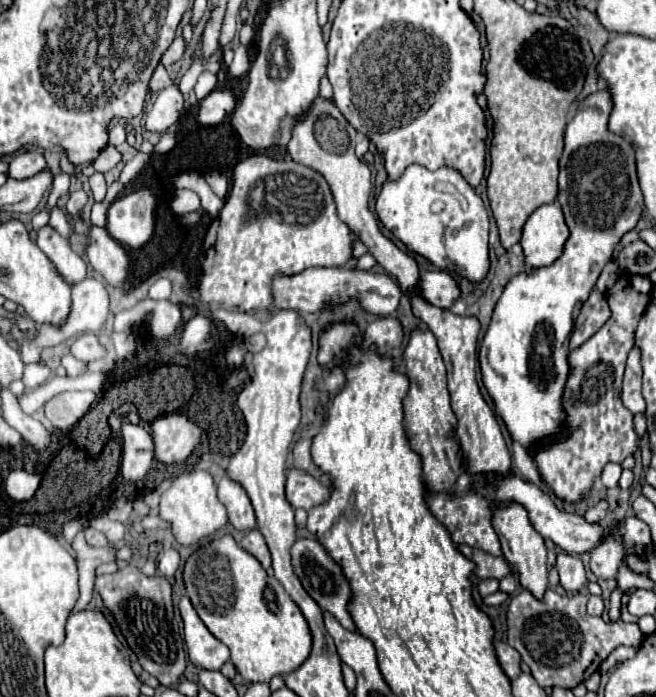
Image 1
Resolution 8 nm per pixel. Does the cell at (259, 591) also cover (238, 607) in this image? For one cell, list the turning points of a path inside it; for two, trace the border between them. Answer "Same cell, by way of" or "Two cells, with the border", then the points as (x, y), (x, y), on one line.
Same cell, by way of (250, 597)

